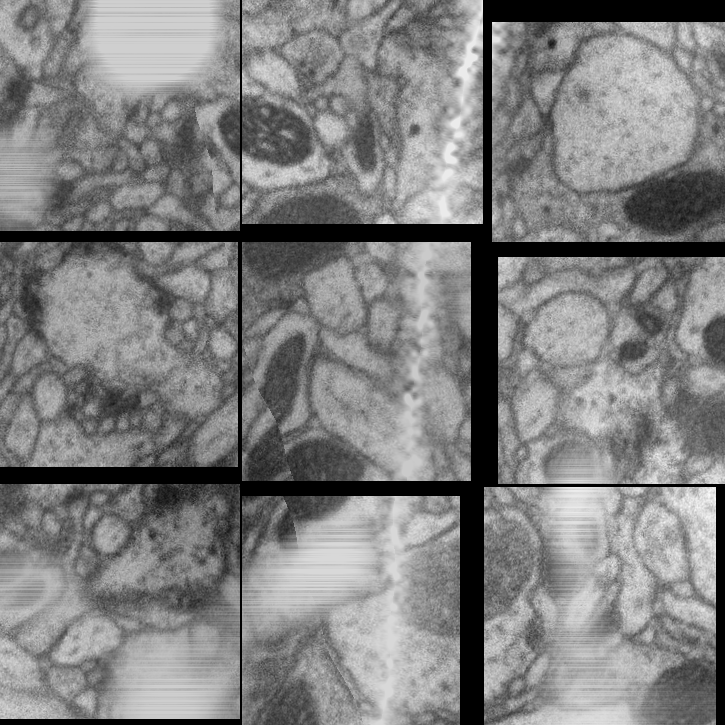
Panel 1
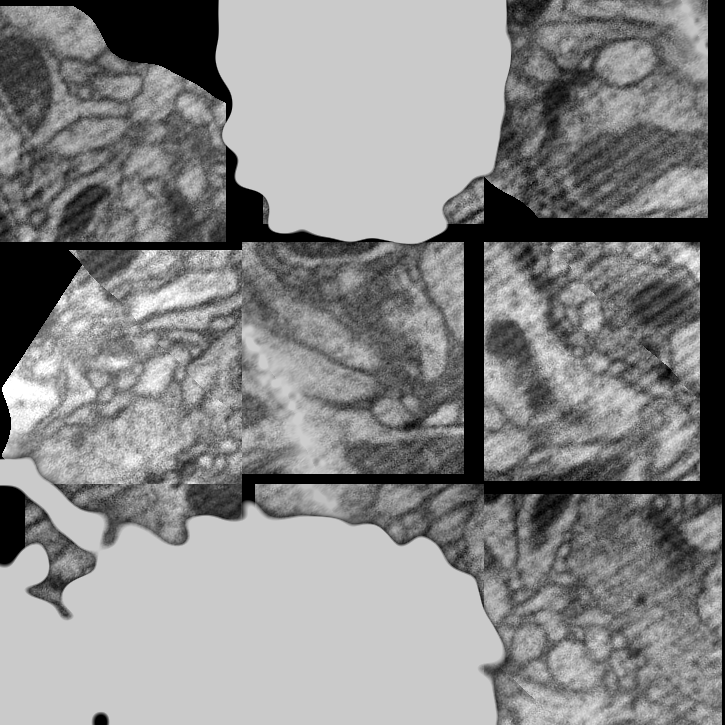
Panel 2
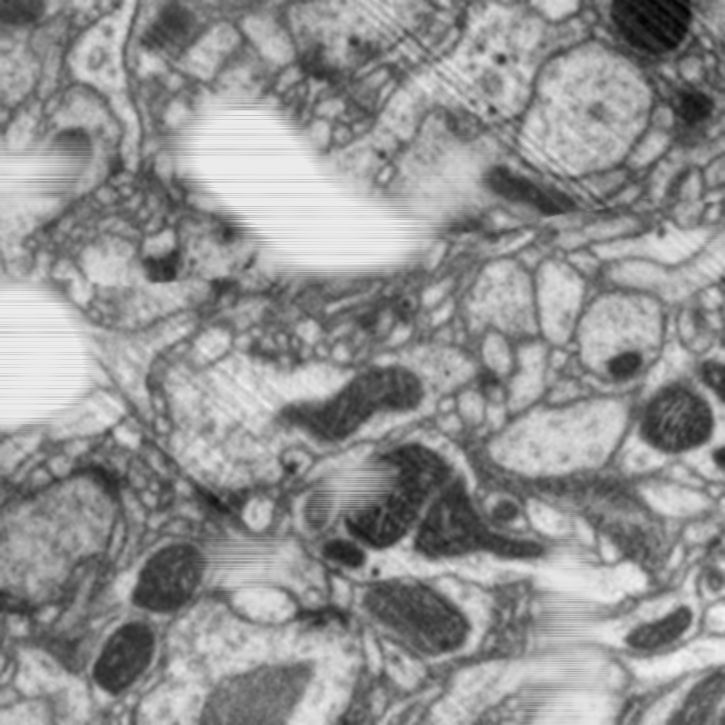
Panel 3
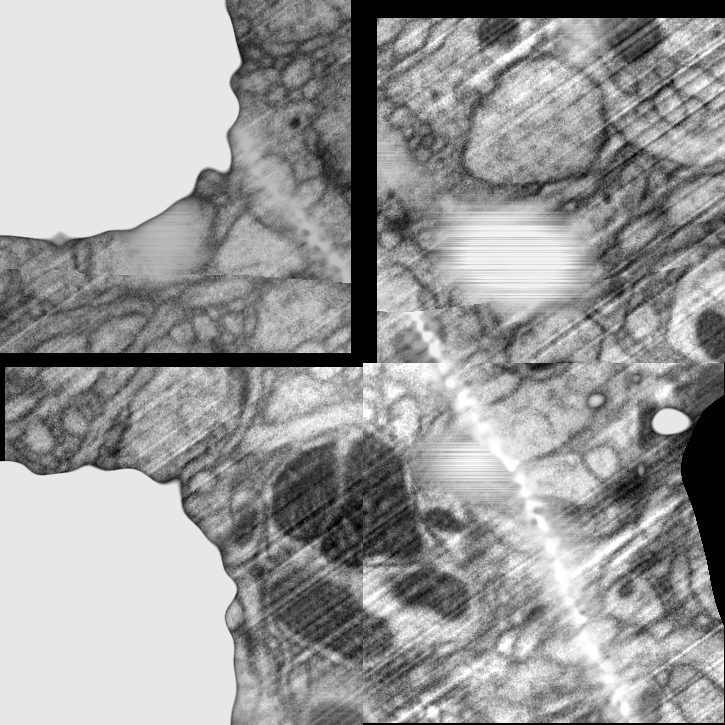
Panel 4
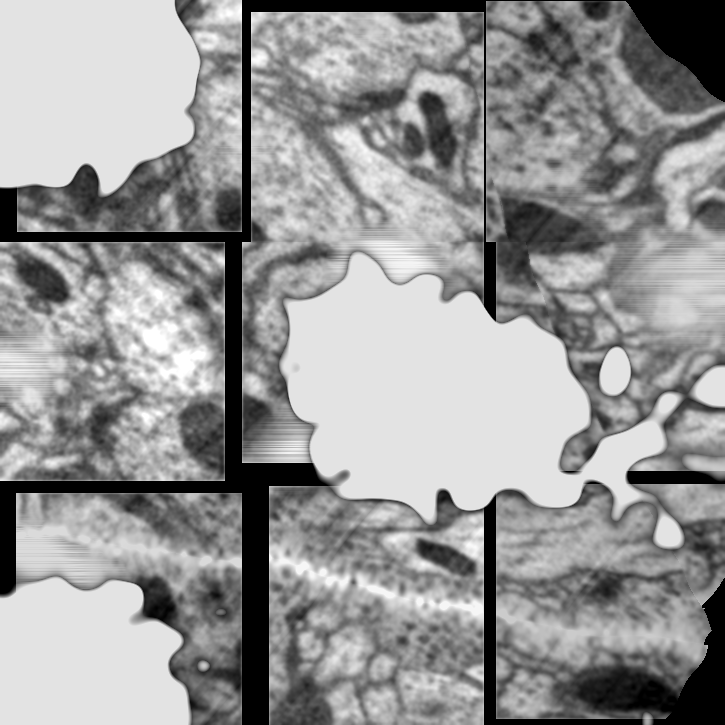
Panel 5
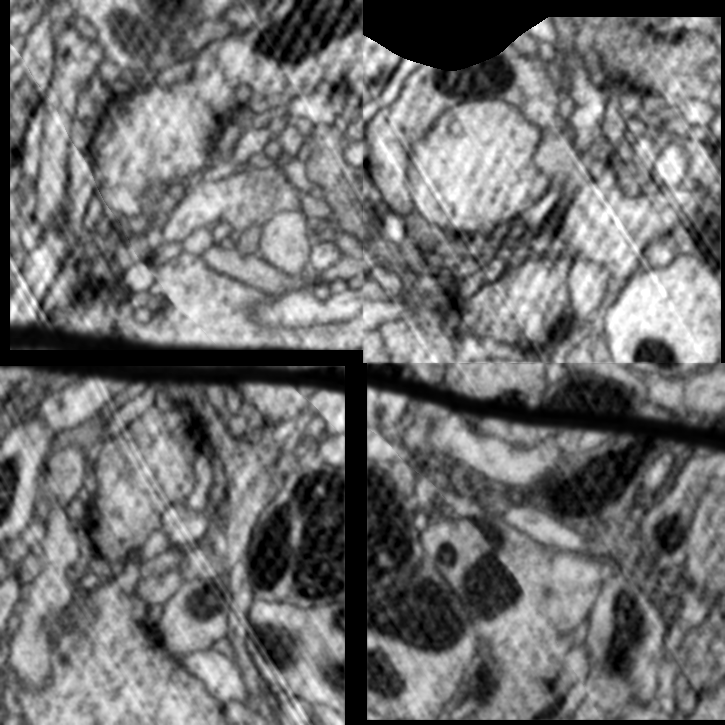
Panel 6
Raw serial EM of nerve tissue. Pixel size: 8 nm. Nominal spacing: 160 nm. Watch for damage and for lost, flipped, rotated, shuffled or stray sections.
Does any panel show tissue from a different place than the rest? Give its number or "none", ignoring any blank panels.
5

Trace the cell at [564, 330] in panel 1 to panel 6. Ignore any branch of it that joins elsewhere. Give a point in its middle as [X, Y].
[496, 386]

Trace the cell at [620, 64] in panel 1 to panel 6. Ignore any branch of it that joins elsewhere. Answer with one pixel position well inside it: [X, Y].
[474, 170]

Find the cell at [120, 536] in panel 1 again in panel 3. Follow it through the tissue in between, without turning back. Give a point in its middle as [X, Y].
[258, 514]

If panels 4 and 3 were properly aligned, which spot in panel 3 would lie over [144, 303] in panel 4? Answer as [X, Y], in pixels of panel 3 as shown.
[214, 334]

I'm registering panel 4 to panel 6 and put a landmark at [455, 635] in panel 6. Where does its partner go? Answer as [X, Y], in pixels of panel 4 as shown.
[440, 600]

